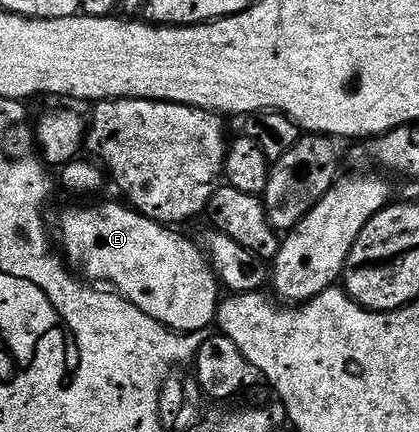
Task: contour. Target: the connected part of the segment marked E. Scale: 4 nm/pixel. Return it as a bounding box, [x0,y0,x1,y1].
[59,203,221,333]

